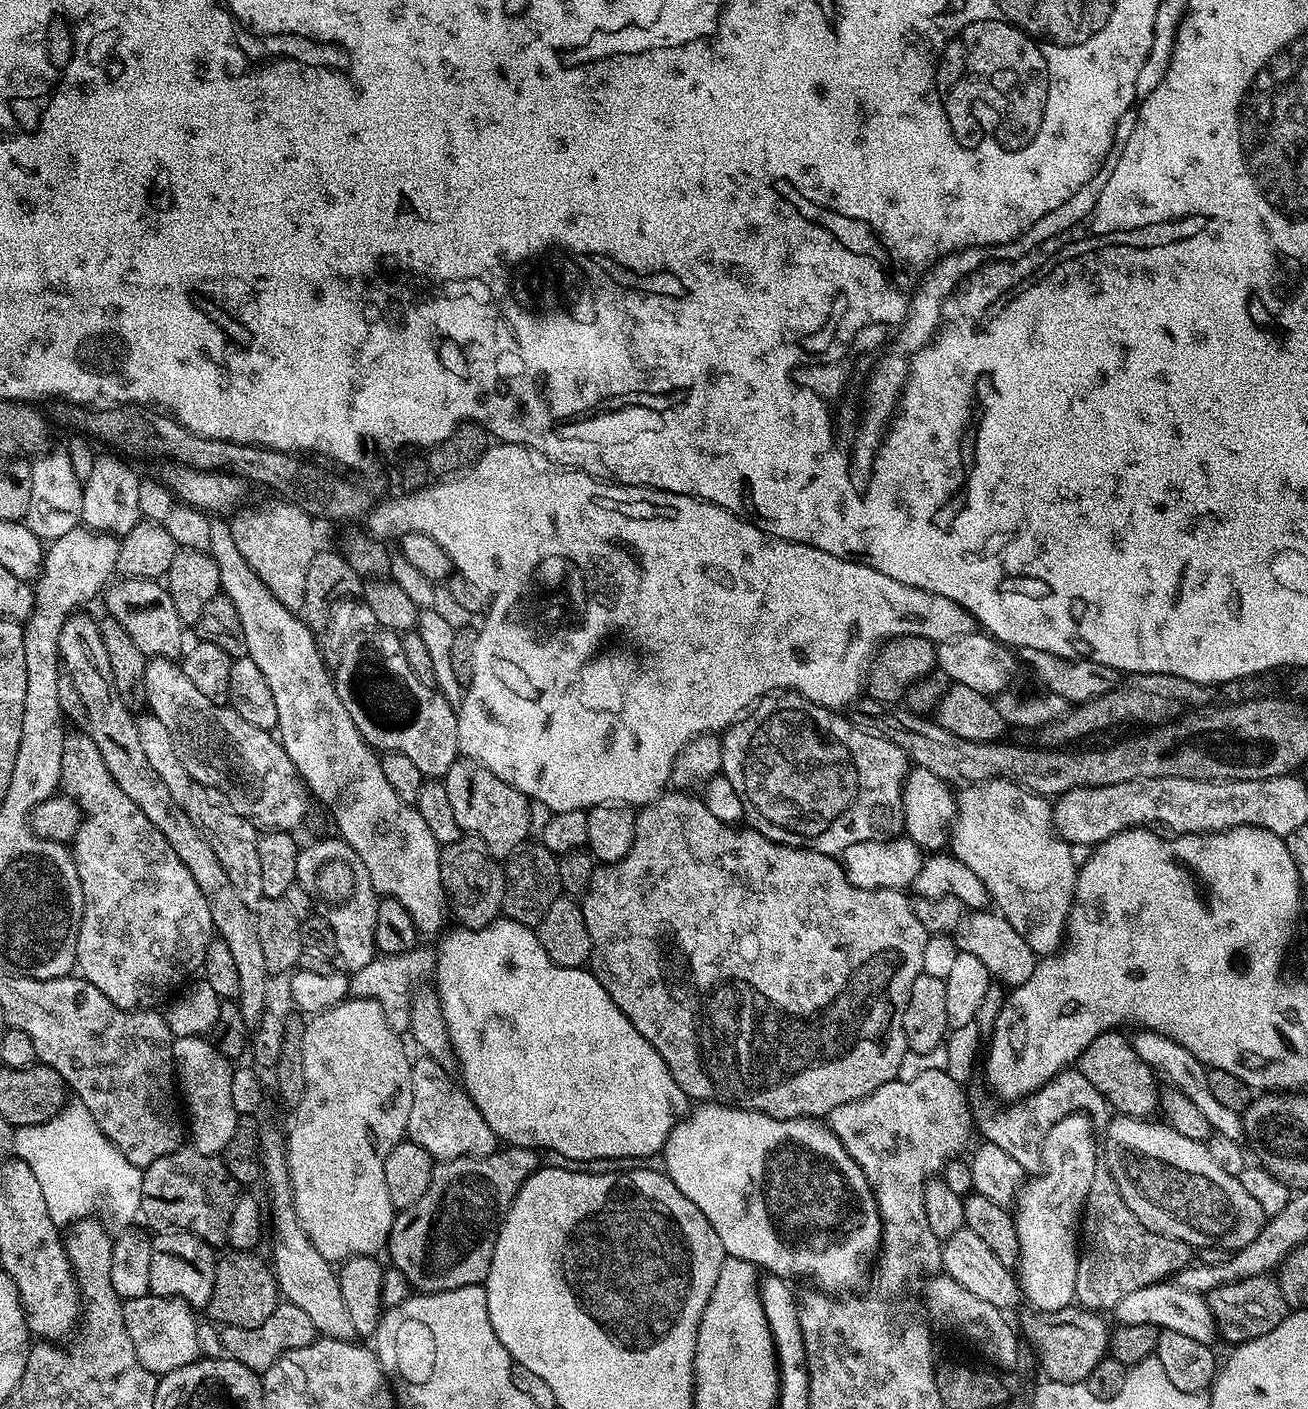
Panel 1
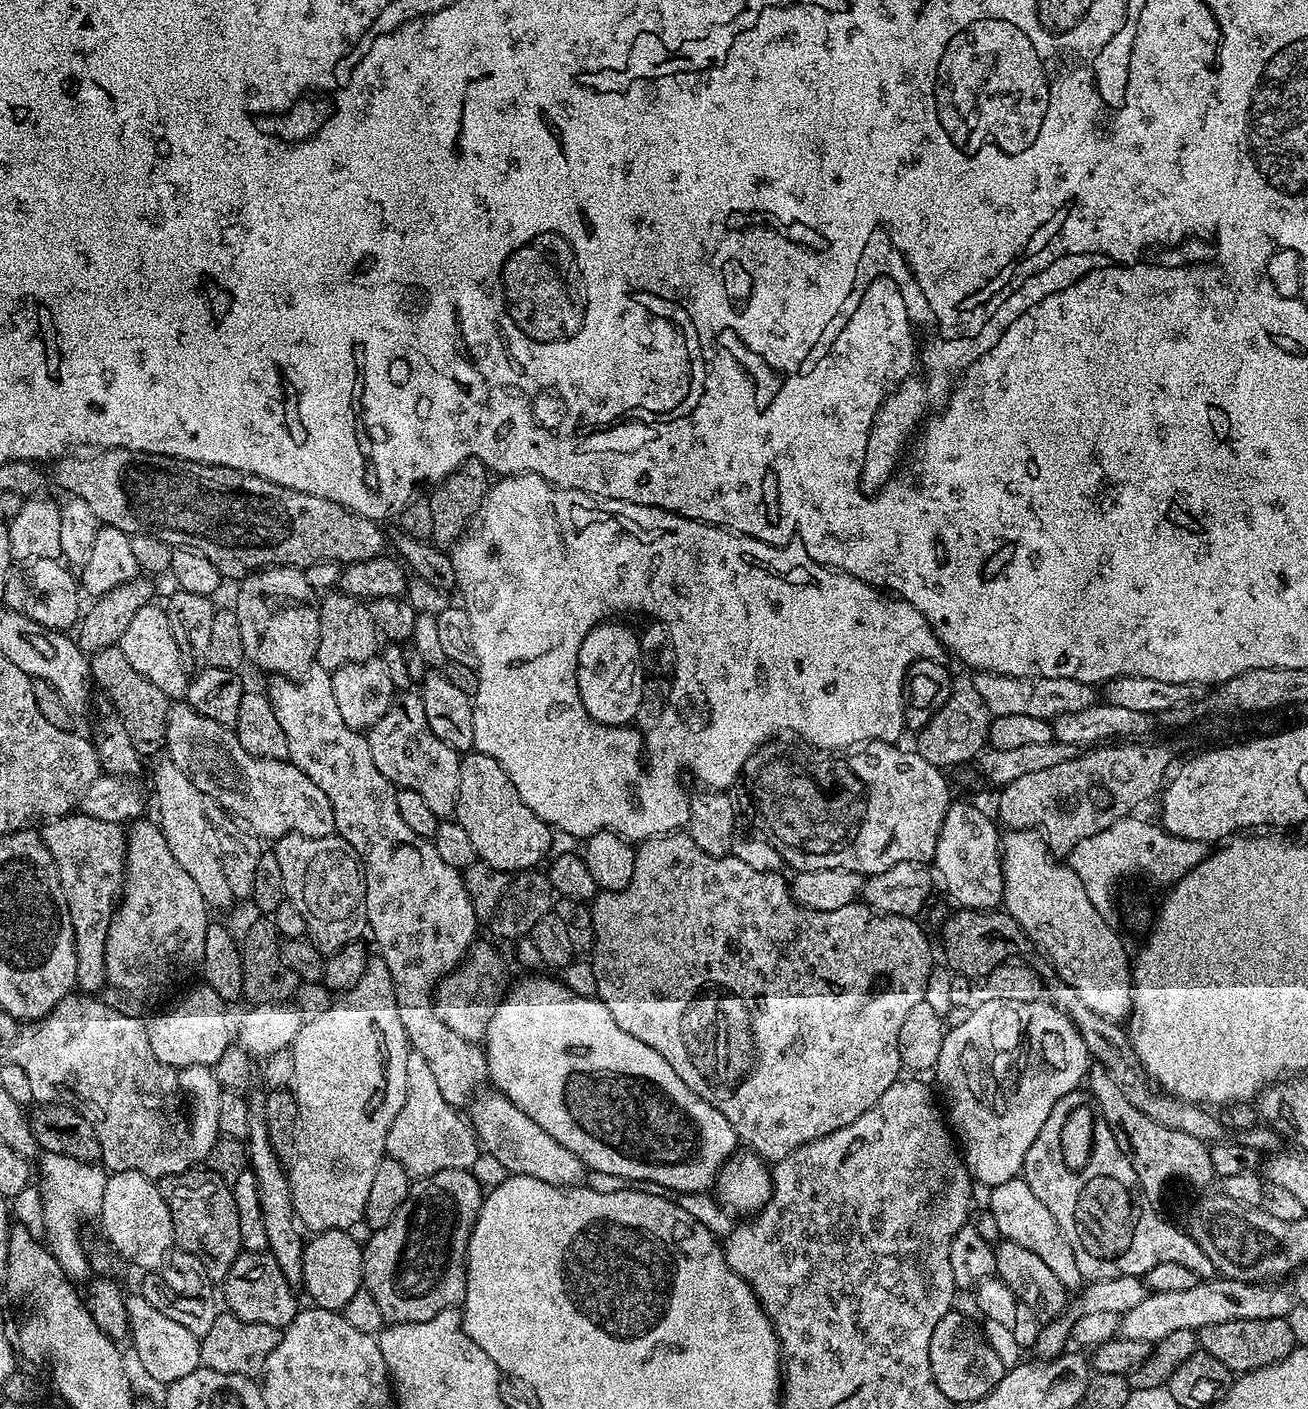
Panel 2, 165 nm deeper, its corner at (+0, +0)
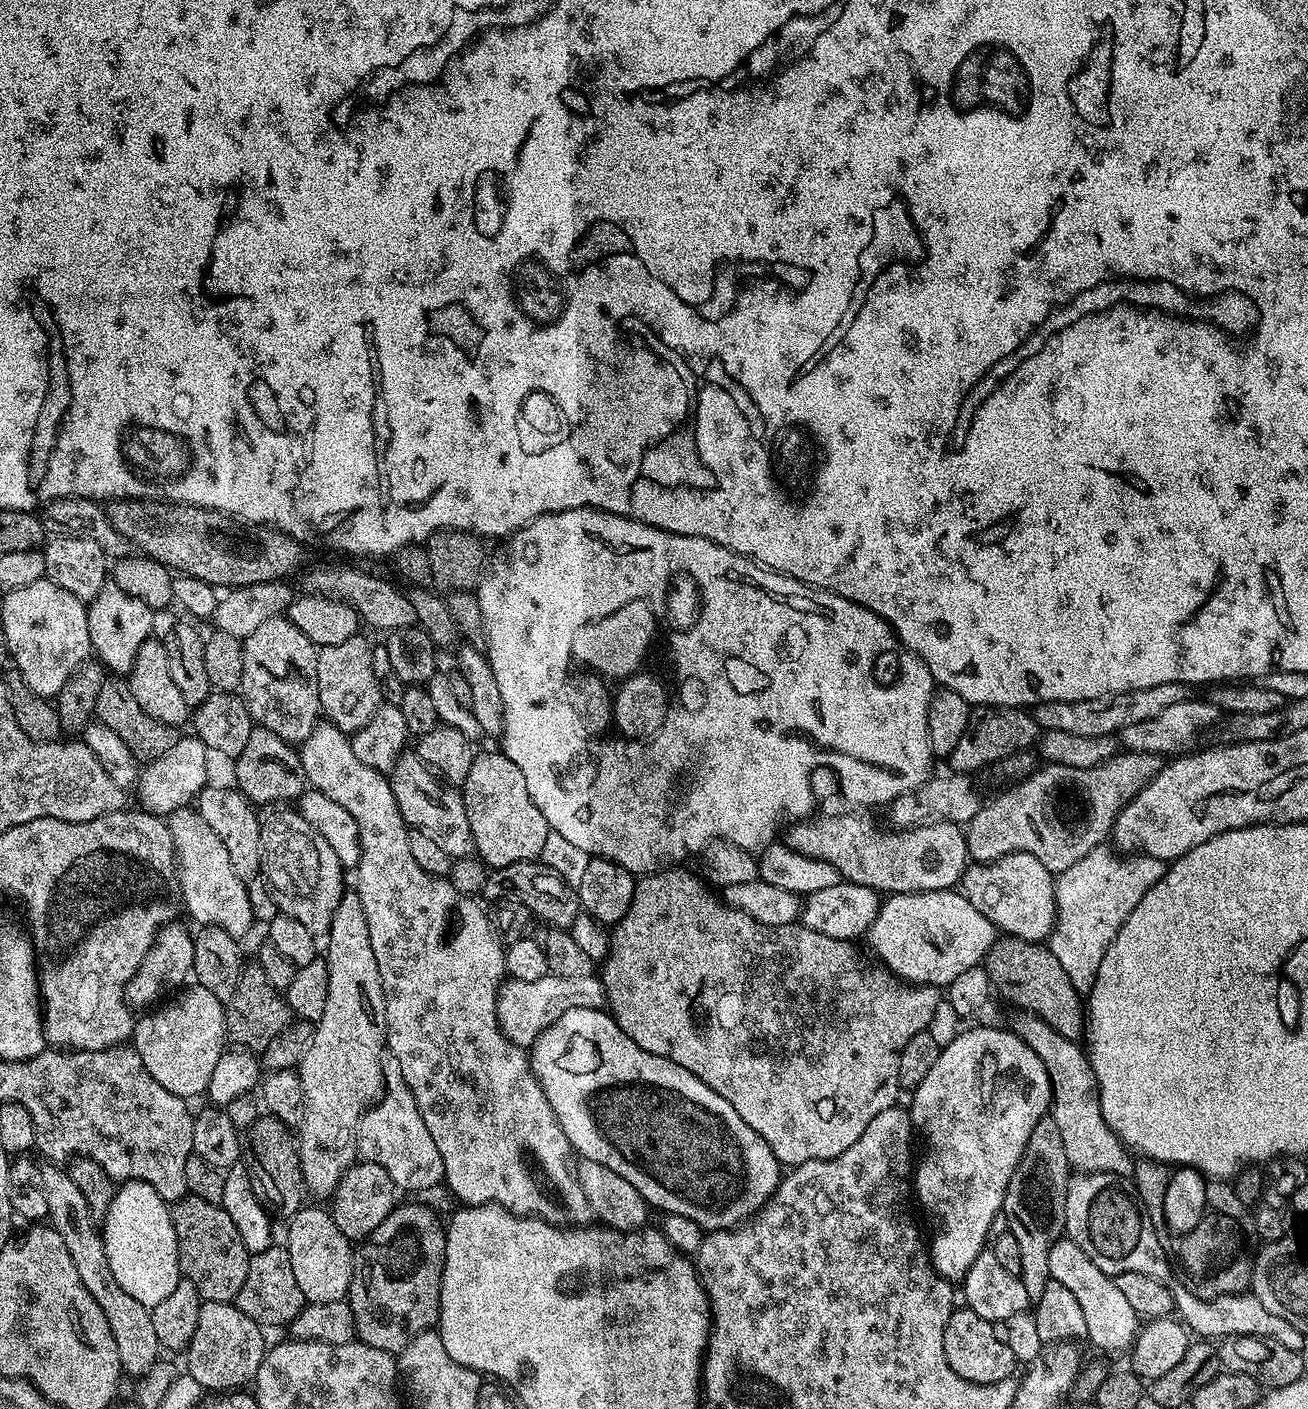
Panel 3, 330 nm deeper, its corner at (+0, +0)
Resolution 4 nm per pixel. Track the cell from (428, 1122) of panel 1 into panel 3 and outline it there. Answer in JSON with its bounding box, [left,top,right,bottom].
[356,1054,443,1193]

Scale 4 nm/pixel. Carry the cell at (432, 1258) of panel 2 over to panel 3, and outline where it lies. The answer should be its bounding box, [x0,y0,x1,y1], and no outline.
[346,1204,446,1354]

